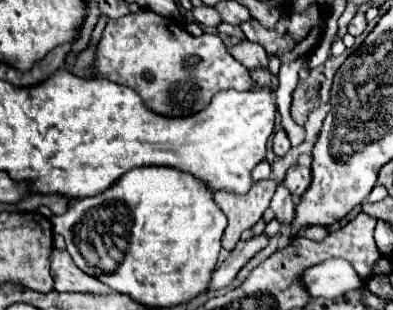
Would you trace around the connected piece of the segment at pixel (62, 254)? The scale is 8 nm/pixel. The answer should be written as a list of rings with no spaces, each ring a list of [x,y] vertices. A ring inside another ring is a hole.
[[[53,250],[51,254],[51,276],[55,280],[57,292],[91,292],[91,294],[111,294],[113,290],[99,282],[97,278],[85,274],[75,266],[69,252]]]

